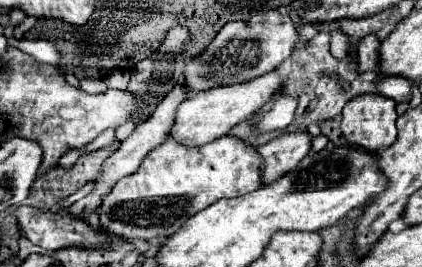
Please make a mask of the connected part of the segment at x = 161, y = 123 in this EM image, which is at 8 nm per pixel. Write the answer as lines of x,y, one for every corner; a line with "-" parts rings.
176,84
174,90
158,104
158,108
156,108
156,112
152,114
152,118
148,118
144,124
138,124
136,130
120,144
120,148
118,148
112,156
108,156
108,158
104,160
104,164
102,164
102,174
96,178
96,188
94,188
88,196
76,200
76,202
68,208
68,214
70,214
70,216
80,218
80,216
88,216
90,212
94,212
94,210
98,208
98,204
100,204
100,198
104,198
104,196
114,188
114,184
116,184
120,178
130,176
130,174
134,174
134,172
140,168
142,158
144,158
150,150
154,150
158,144
162,144
162,142
166,140
166,136
168,136
168,132
170,132
170,126
172,126
172,122
174,122
174,110
186,100
186,96
188,96
186,86

